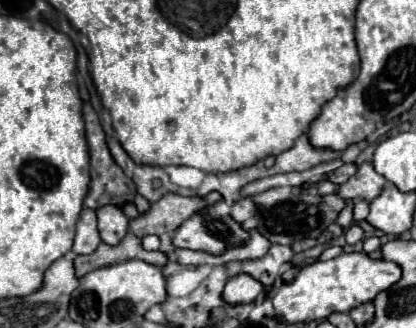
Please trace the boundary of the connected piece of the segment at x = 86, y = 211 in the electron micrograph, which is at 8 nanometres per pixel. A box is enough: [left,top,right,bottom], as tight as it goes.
[73,208,101,254]

